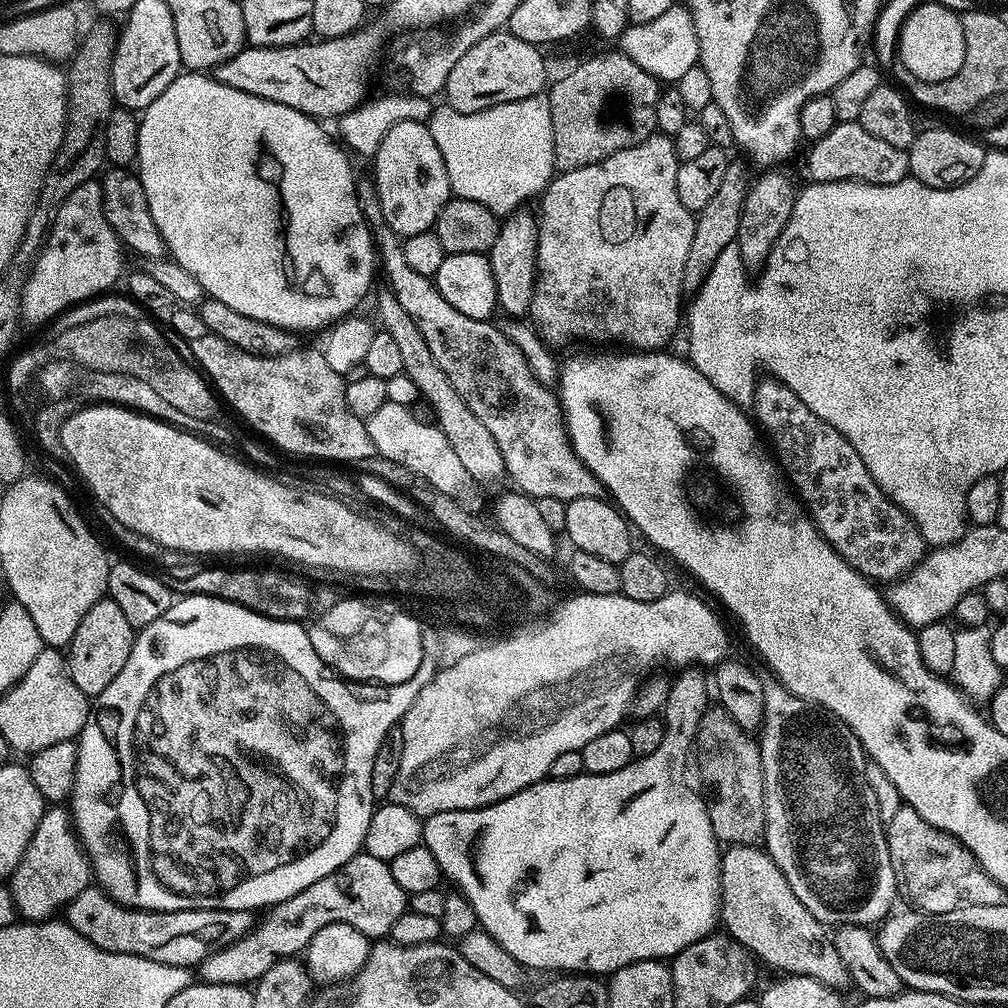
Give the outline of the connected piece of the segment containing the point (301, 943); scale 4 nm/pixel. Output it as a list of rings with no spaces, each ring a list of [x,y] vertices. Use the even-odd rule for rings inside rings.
[[[357,852],[350,862],[334,870],[334,874],[318,878],[314,886],[306,886],[306,890],[294,894],[294,898],[271,905],[261,915],[265,916],[261,920],[259,917],[254,926],[233,944],[209,954],[198,966],[199,979],[206,984],[251,985],[279,960],[299,957],[322,926],[345,924],[354,926],[354,930],[369,938],[387,937],[394,922],[398,922],[410,904],[402,886],[394,882],[394,874],[390,874],[388,865],[389,861],[374,858],[369,852]]]

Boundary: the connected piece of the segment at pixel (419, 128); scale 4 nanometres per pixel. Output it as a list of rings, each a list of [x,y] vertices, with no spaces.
[[[418,121],[398,122],[385,138],[374,155],[376,193],[382,202],[382,220],[400,238],[414,234],[431,232],[435,229],[436,219],[454,193],[450,178],[446,174],[446,162],[442,162],[442,150],[434,142],[427,123]]]

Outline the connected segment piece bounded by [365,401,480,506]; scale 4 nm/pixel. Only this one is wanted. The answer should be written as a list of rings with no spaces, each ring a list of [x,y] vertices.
[[[388,401],[365,421],[367,433],[374,442],[377,455],[400,458],[401,463],[415,469],[416,473],[426,479],[438,492],[464,505],[474,505],[480,491],[479,487],[476,480],[467,473],[467,469],[462,467],[462,462],[459,461],[454,446],[447,441],[446,434],[441,432],[439,425],[424,424],[412,413],[414,412],[409,407]]]

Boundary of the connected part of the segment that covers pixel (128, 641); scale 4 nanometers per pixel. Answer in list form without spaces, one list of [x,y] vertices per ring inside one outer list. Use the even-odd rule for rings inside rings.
[[[107,598],[94,602],[94,606],[86,610],[86,618],[78,622],[78,630],[74,630],[74,638],[66,646],[66,659],[74,686],[90,698],[100,696],[102,690],[122,674],[122,666],[126,666],[126,658],[130,658],[136,633],[137,629],[126,622],[126,614],[122,614],[118,602]]]

